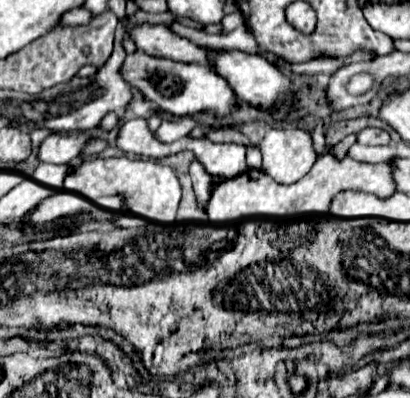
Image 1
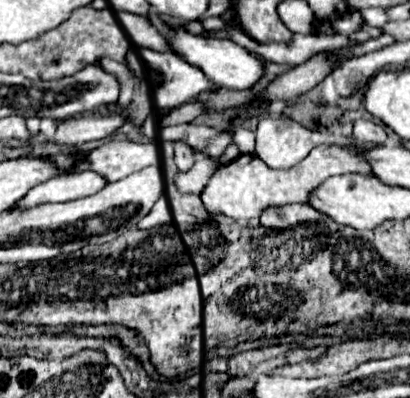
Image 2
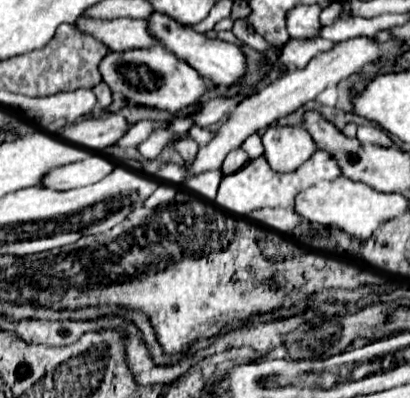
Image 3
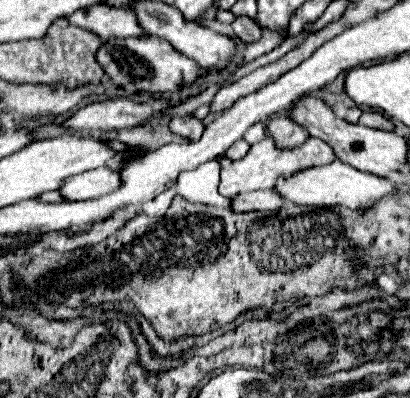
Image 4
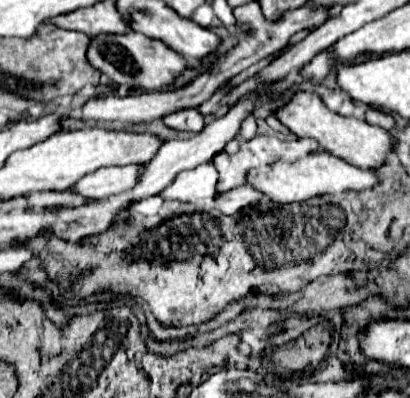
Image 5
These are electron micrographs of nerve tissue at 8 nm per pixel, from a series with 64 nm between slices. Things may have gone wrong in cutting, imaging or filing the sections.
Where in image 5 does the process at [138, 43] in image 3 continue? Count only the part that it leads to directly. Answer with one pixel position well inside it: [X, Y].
[103, 18]

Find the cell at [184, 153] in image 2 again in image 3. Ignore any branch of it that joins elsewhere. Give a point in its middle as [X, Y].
[186, 147]

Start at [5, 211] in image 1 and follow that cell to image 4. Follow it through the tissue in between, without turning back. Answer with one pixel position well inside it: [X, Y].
[102, 181]

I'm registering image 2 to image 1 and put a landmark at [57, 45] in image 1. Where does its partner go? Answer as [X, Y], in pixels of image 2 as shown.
[67, 33]

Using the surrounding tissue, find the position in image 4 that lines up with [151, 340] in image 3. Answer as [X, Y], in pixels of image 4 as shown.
[148, 348]

